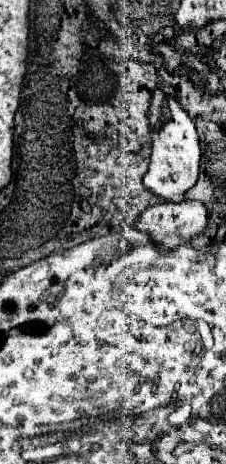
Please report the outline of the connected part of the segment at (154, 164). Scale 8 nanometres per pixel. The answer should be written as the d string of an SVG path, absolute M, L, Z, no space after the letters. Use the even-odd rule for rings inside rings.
M154 91L148 111L152 127L152 157L150 169L144 175L144 187L164 203L178 203L186 191L194 187L200 173L200 145L194 121L180 107L176 99L166 97L162 91Z

